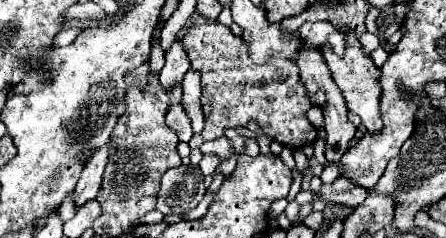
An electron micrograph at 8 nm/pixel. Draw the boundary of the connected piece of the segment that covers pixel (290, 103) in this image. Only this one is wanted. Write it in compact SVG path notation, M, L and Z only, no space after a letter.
M217 22L189 28L183 34L183 46L191 68L201 72L201 106L205 114L203 140L215 140L223 136L223 130L245 126L249 120L255 120L269 138L291 150L305 148L317 140L317 128L307 120L311 102L303 92L303 84L297 76L297 64L293 60L273 56L269 64L253 64L245 40Z

